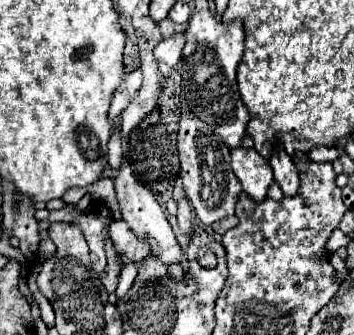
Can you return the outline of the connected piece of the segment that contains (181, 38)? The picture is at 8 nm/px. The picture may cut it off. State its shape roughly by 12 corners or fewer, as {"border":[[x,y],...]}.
{"border":[[175,33],[155,47],[155,59],[175,67],[181,59],[185,33]]}

